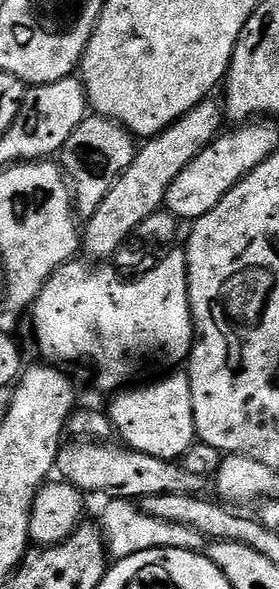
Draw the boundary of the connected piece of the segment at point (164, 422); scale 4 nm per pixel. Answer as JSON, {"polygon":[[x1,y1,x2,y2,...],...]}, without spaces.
{"polygon":[[183,371,152,384,149,388,132,388,129,392,117,391,112,405,106,408,106,415,112,422,115,435,121,436,123,443,142,454,154,454,154,458,179,461,197,443,196,427,194,426,194,402,187,375]]}

